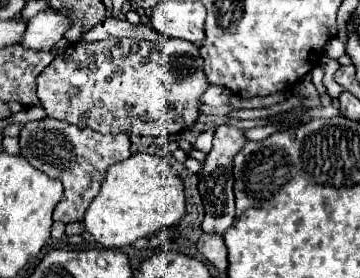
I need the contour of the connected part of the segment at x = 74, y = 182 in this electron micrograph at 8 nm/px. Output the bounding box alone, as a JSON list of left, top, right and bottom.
[19,118,129,222]

